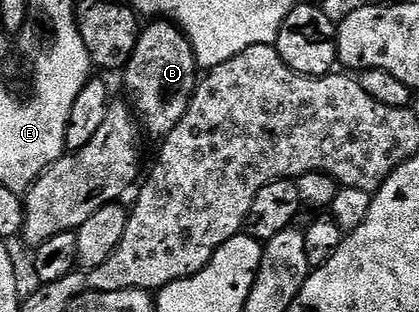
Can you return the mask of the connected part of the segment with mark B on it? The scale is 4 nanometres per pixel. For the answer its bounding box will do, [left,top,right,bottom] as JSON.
[124,20,200,136]

